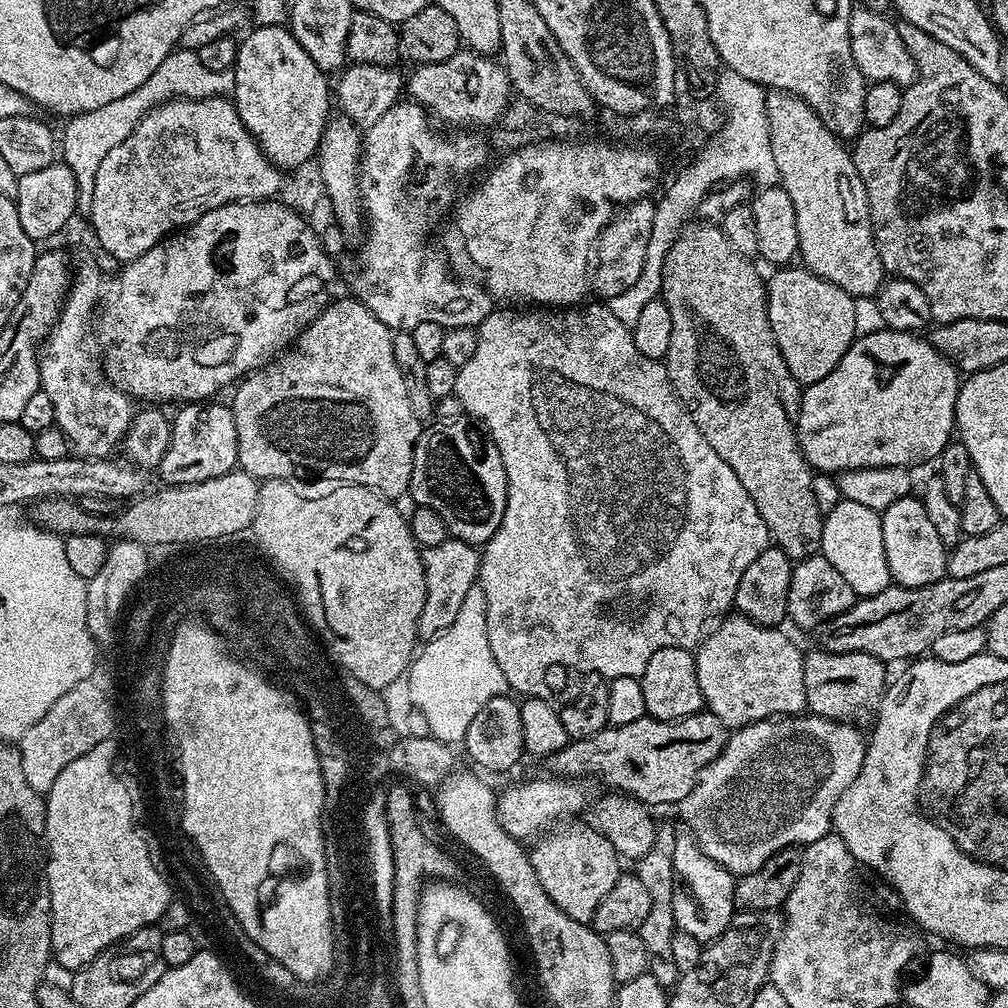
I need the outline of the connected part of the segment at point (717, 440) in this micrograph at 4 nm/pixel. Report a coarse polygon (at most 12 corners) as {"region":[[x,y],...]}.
{"region":[[715,223],[670,246],[666,367],[795,562],[825,513],[766,284]]}

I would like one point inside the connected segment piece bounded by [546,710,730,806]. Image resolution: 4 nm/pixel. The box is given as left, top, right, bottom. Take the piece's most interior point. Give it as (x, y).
(656, 761)

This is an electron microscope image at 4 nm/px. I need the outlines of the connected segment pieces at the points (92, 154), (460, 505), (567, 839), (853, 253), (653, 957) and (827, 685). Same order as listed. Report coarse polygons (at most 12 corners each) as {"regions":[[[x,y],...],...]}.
{"regions":[[[173,50],[122,98],[58,136],[78,208],[91,213],[102,158],[167,100],[227,97],[233,70]],[[468,418],[421,431],[408,487],[455,539],[496,533],[502,454]],[[594,826],[549,831],[531,849],[558,910],[580,923],[622,875]],[[764,97],[803,267],[853,298],[886,273],[851,151],[802,98]],[[661,823],[654,846],[635,861],[650,893],[650,914],[638,929],[647,975],[666,990],[674,966],[674,842]],[[815,650],[804,658],[807,711],[871,721],[885,661]]]}

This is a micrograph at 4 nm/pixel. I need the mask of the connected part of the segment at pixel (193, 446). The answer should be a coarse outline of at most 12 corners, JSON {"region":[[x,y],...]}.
{"region":[[188,402],[171,417],[158,475],[168,486],[233,471],[227,403]]}

